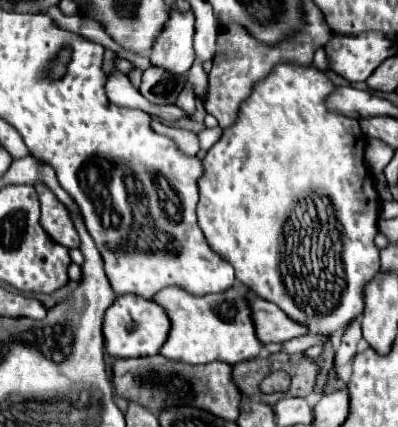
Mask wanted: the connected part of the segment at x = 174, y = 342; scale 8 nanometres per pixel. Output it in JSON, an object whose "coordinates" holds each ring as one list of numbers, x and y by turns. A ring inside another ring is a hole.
{"coordinates":[[246,285,230,287,222,293,212,293,202,297,196,297,184,291,182,287,164,287,154,297,154,301,166,309,172,321,172,329,164,347,160,349,160,355,190,365,212,363,212,361,224,361,236,365,240,361,258,357,262,343,256,337,250,297,254,297,254,293]]}

